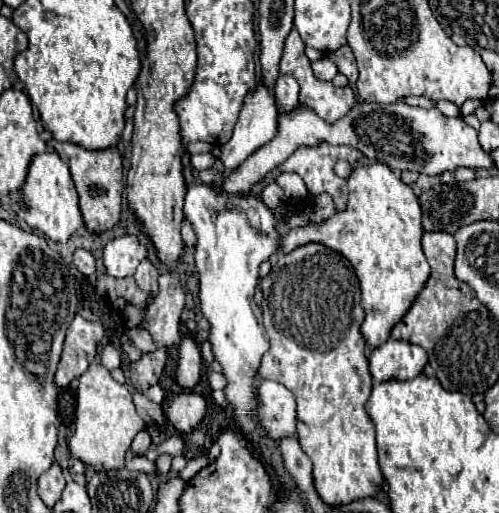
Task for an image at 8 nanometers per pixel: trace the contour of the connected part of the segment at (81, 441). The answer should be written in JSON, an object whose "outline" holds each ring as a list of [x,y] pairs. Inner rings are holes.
{"outline":[[[92,363],[80,377],[78,407],[74,422],[74,435],[68,441],[70,453],[88,465],[92,471],[116,471],[116,469],[146,469],[146,459],[126,459],[126,451],[144,421],[134,409],[130,391],[110,377],[110,371],[100,363]],[[94,415],[94,427],[92,427]],[[108,457],[108,459],[106,459]]]}

